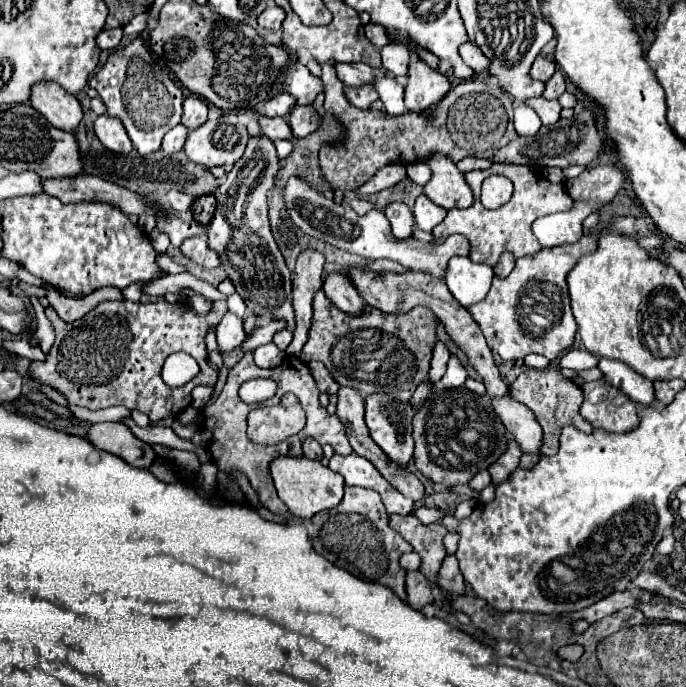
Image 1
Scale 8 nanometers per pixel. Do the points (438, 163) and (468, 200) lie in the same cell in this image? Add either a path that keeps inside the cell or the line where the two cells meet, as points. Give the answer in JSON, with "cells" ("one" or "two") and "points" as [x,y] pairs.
{"cells":"one","points":[[455,173]]}

